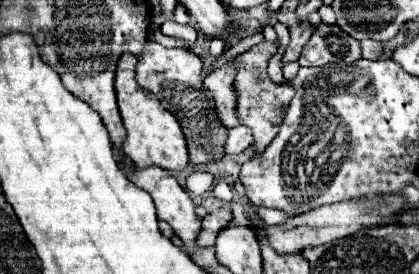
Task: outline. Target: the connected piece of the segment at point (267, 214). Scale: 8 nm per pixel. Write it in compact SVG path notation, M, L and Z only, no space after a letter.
M257 208L257 214L259 214L261 220L265 220L267 224L283 224L285 220L291 218L287 212L279 212L279 210L271 210L271 208Z

